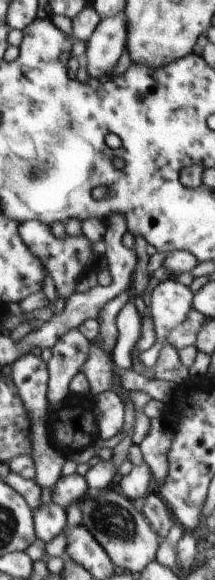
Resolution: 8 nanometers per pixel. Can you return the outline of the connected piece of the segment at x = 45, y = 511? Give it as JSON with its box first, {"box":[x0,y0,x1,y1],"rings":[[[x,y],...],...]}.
{"box":[33,502,66,543],"rings":[[[56,502],[41,503],[33,510],[33,522],[37,538],[46,543],[64,531],[66,510]]]}

